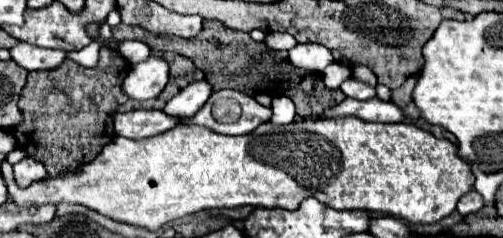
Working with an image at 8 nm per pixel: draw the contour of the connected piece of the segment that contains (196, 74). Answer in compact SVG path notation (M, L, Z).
M165 52L163 58L169 62L171 66L171 78L169 78L169 84L165 86L165 90L153 98L153 100L147 100L147 102L137 102L137 100L129 100L127 104L123 104L119 110L121 112L127 112L127 110L137 110L137 108L155 108L155 110L161 110L165 106L165 102L169 98L173 98L179 90L183 90L187 84L195 82L195 80L203 80L205 74L185 56L181 54L175 54L175 52Z

